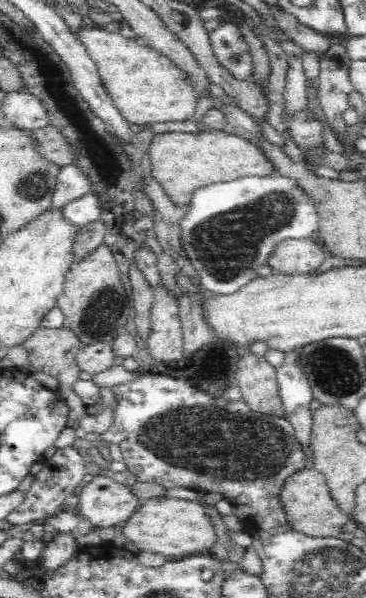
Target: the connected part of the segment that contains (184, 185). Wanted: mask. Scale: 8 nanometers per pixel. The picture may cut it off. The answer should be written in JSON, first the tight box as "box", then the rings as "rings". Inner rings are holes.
{"box":[148,130,274,208],"rings":[[[210,130],[198,134],[164,132],[154,134],[148,148],[151,177],[176,207],[183,208],[195,188],[223,183],[245,176],[270,176],[274,170],[257,148],[227,130]]]}

